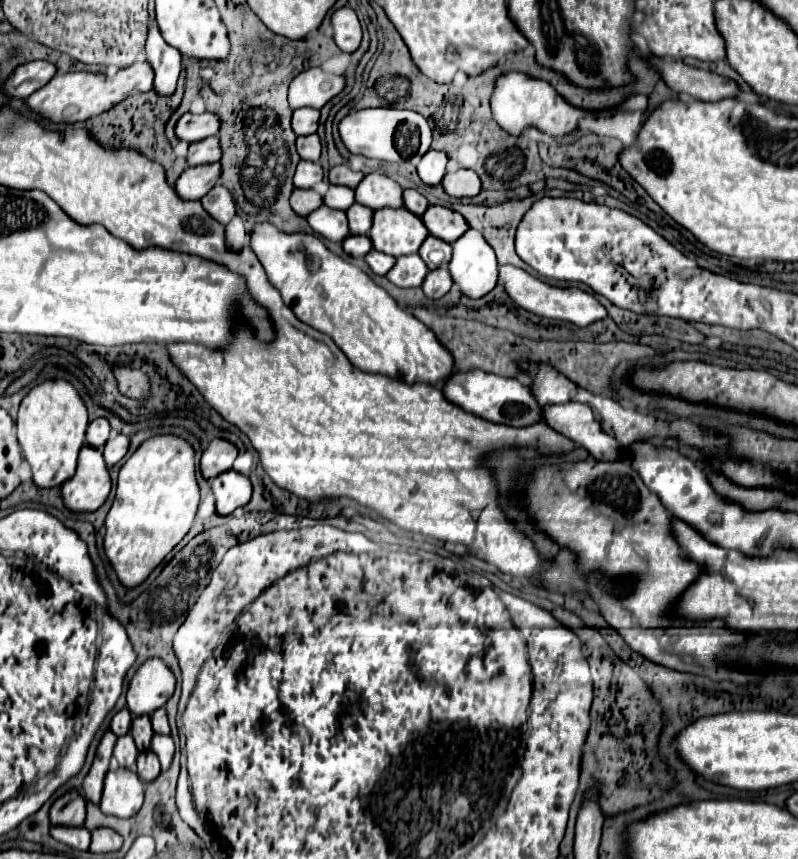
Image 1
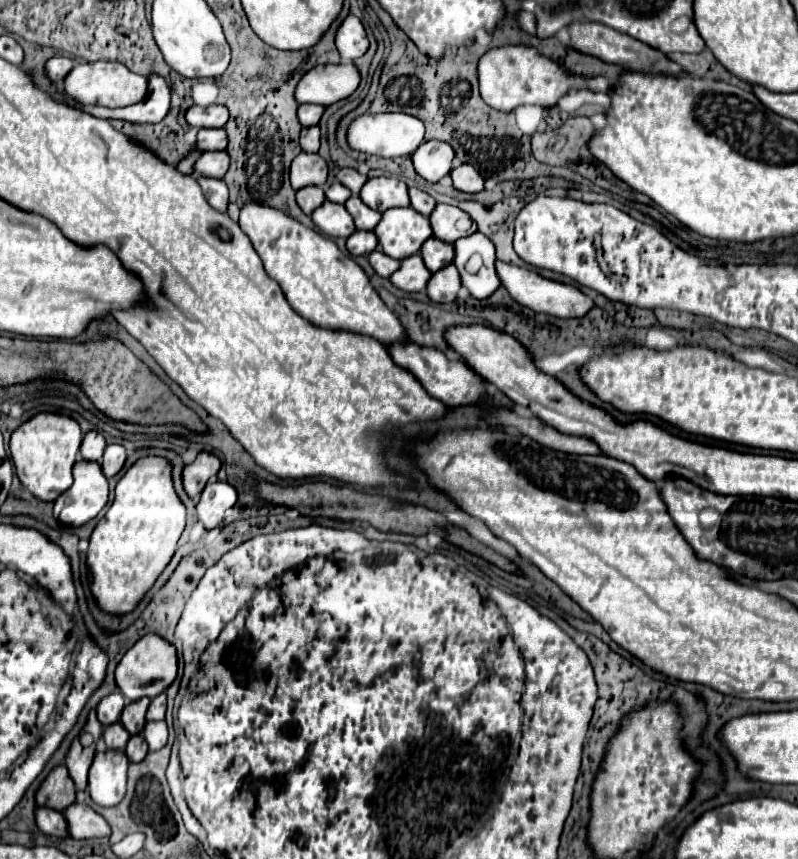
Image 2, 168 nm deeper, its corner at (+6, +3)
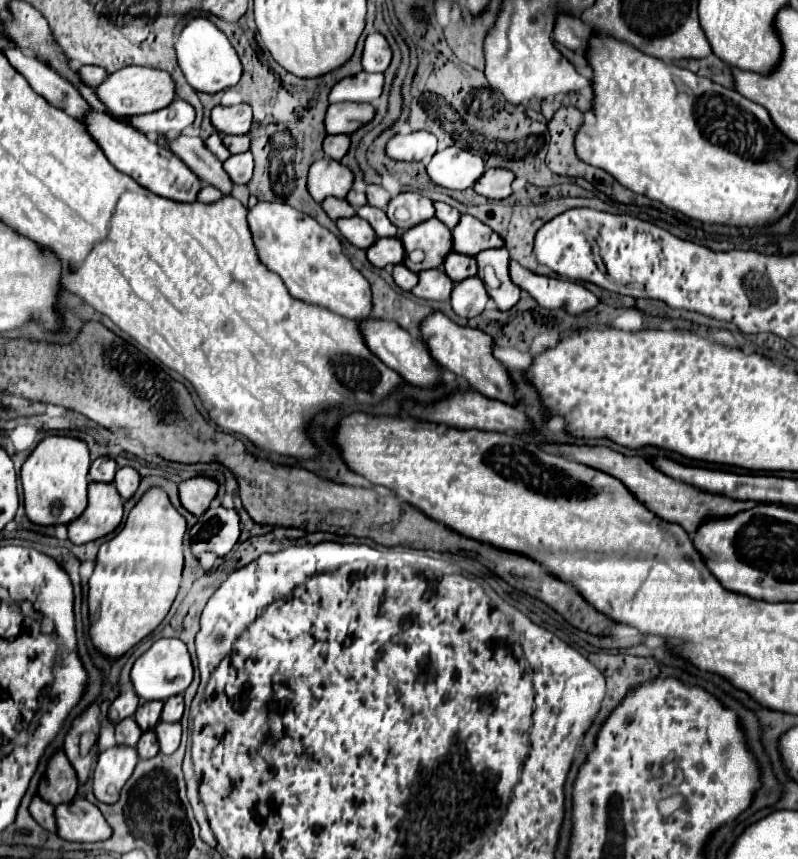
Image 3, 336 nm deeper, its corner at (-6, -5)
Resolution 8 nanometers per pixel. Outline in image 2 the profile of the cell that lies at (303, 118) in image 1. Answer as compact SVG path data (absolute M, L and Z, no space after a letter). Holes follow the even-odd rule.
M300 105L298 107L298 121L302 127L312 127L312 125L318 125L322 113L324 113L322 105Z

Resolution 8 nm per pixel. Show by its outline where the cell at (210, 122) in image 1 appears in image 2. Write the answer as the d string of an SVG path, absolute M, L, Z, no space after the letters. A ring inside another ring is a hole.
M210 105L210 107L190 107L186 111L186 123L198 129L212 129L224 127L228 121L228 109L224 105Z

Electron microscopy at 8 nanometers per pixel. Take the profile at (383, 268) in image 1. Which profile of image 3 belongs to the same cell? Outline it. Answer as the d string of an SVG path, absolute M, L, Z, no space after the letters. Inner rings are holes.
M402 263L394 267L394 273L392 273L392 275L394 275L396 285L398 285L400 289L404 289L404 291L410 291L412 287L418 285L418 275L412 273L408 267L404 267Z

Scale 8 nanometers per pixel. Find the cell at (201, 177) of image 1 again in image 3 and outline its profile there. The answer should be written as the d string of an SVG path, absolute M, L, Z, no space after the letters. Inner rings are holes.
M246 151L242 155L232 155L224 161L224 171L230 175L232 183L236 185L246 185L252 179L252 171L254 171L254 161L252 161L252 153Z

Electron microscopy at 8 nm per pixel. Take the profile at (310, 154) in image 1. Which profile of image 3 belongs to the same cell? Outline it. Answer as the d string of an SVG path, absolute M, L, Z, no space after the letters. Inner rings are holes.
M328 135L324 139L324 153L336 161L340 161L348 149L350 149L350 137L348 135Z

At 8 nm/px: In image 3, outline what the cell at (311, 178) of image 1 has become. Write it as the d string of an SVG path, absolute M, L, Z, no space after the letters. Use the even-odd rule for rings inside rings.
M330 157L316 161L308 173L308 191L316 203L322 203L326 197L344 199L352 189L352 183L354 173Z

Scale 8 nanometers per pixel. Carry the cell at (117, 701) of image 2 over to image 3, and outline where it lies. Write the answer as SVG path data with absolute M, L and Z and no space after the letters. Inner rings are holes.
M132 689L122 691L122 693L114 699L114 703L110 705L108 719L110 719L112 723L118 723L120 719L134 715L136 709L138 709L138 703L140 703L140 701L138 701L138 695L136 695Z

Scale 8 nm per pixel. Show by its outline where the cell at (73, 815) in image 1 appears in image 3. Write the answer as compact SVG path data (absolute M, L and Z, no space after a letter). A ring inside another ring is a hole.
M58 749L46 763L46 775L38 785L38 795L50 805L60 805L76 797L76 787L76 771L72 769L62 749Z

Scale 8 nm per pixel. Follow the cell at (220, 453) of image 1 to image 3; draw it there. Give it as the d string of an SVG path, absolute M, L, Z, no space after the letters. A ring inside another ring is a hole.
M194 477L178 485L182 507L196 517L200 517L208 509L210 501L216 497L216 491L218 491L218 483L206 477Z

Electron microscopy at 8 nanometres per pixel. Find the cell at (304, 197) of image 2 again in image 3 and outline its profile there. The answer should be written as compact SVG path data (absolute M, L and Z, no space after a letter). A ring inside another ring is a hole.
M328 197L328 201L322 203L324 211L328 213L330 219L340 219L340 217L354 217L356 209L346 201L346 199L336 199L336 197Z

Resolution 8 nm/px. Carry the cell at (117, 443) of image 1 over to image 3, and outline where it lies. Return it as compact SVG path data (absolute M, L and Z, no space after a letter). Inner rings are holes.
M122 467L122 469L116 471L114 487L118 489L118 493L120 493L120 497L122 497L124 501L128 501L128 499L136 493L138 485L140 485L140 475L138 475L138 471L134 471L132 467Z

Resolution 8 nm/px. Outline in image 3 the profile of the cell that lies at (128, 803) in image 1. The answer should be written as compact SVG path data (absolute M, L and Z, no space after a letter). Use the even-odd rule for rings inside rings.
M114 745L100 753L92 773L92 789L100 803L114 803L120 795L124 781L132 775L138 763L138 753L128 745Z

